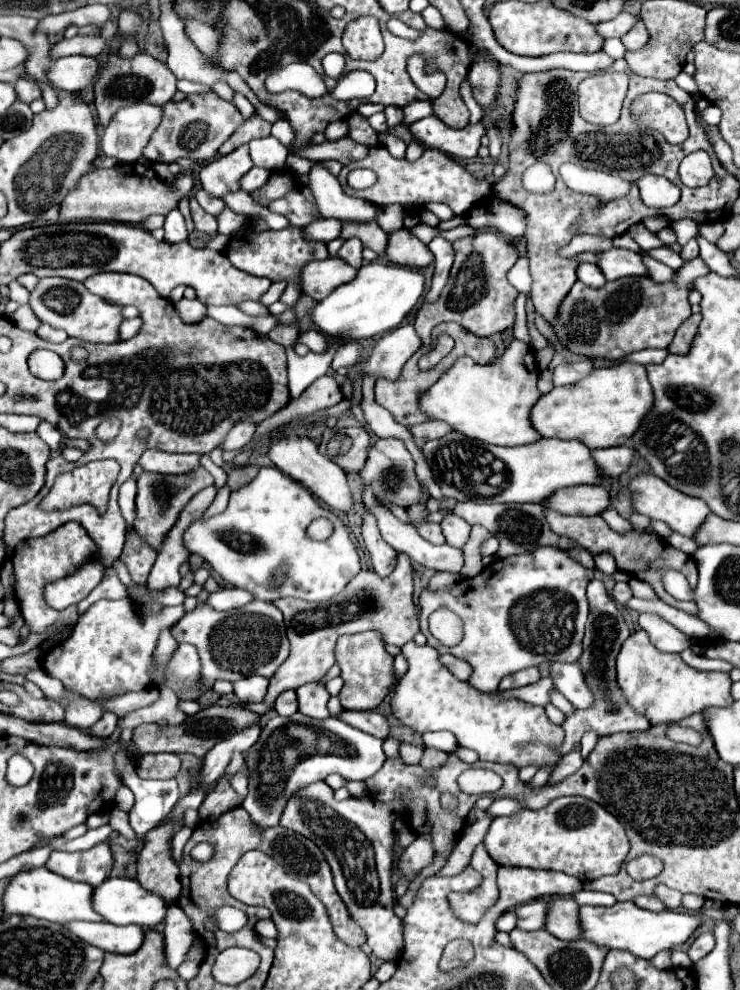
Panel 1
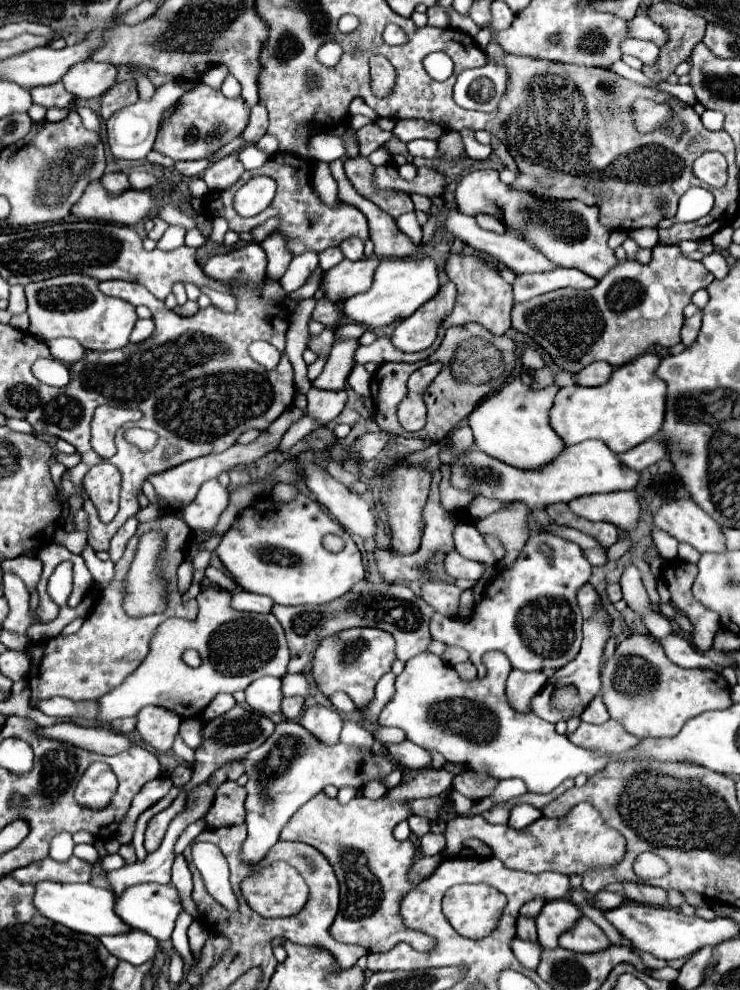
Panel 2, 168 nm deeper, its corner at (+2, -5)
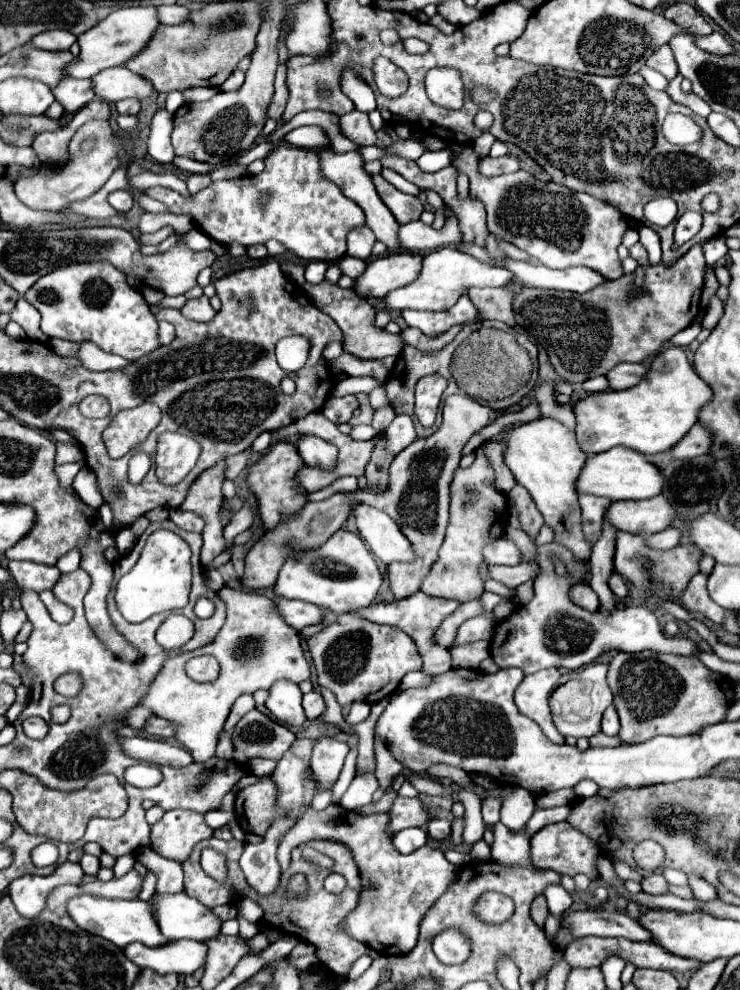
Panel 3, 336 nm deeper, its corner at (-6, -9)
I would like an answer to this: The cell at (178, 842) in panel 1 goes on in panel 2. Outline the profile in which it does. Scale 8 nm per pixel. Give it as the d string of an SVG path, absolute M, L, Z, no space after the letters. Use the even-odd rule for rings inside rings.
M177 856L177 858L175 858L171 884L179 890L179 896L181 896L181 902L183 902L185 912L189 912L189 914L193 916L193 920L197 920L197 918L199 918L199 910L197 910L197 904L191 900L191 890L193 890L191 872L189 872L187 860L185 860L183 856Z

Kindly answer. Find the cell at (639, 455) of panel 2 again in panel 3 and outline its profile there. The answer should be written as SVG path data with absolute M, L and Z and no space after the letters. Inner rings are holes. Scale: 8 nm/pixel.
M695 424L691 432L687 432L687 436L683 436L683 440L675 444L675 448L671 448L667 454L675 460L689 460L695 456L703 456L709 450L709 446L711 434L701 424Z

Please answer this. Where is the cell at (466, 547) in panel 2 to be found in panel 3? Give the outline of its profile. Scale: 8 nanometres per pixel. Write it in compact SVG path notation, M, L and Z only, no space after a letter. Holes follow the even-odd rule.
M499 538L499 540L493 540L491 544L487 544L483 548L483 558L487 564L503 564L503 566L515 566L519 564L519 550L515 548L513 542L505 540L505 538Z

